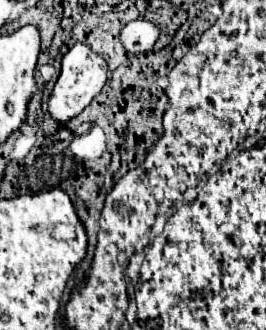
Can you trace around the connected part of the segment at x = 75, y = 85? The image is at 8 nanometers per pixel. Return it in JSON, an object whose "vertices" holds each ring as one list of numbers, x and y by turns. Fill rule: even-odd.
{"vertices":[[77,42,61,60,61,74,59,74,59,80,49,98,51,118,55,122,67,122,67,120,75,118,77,114,81,114,105,86,107,72,109,72,107,62,97,52,93,52,87,44]]}

